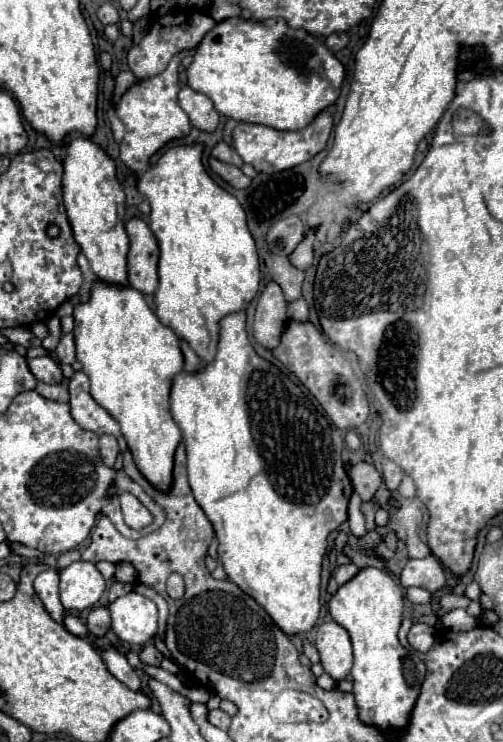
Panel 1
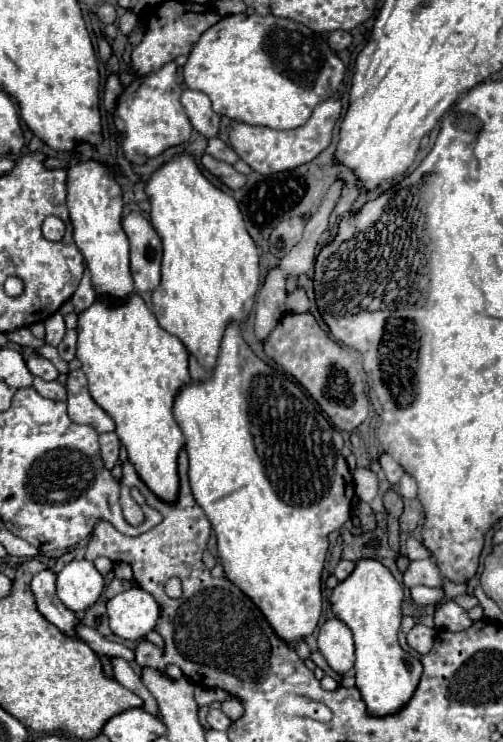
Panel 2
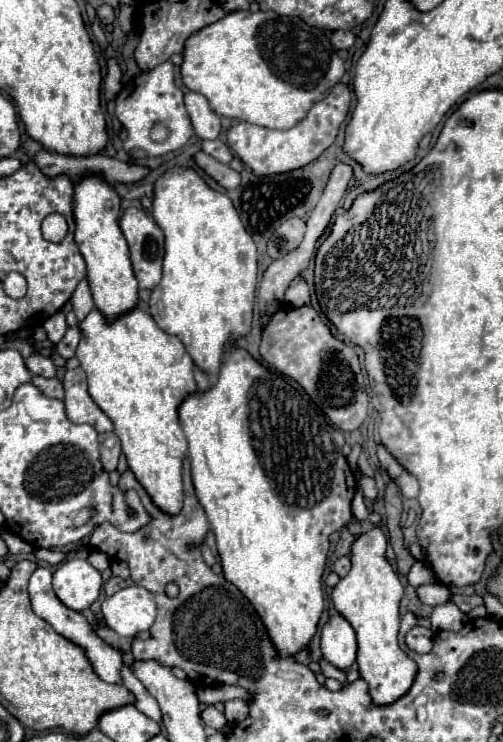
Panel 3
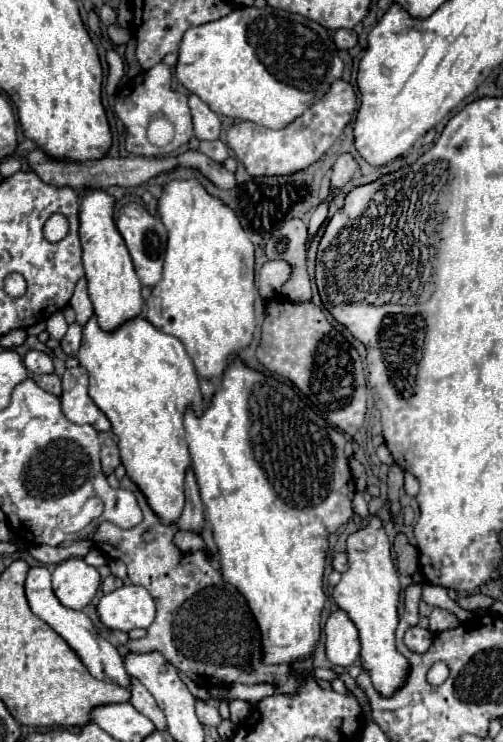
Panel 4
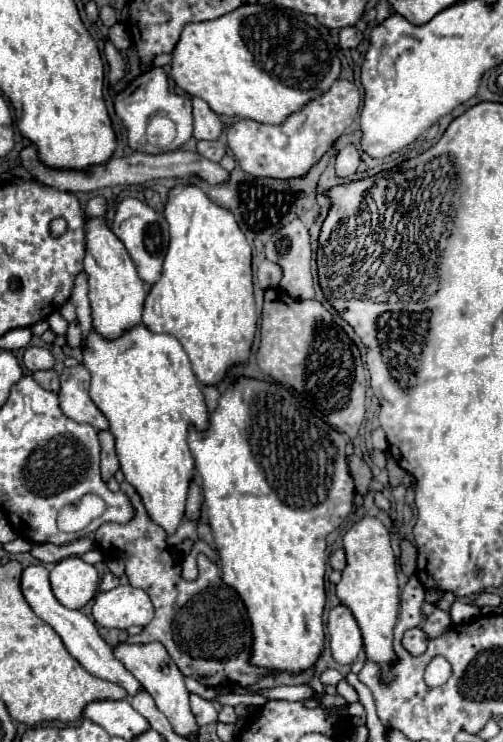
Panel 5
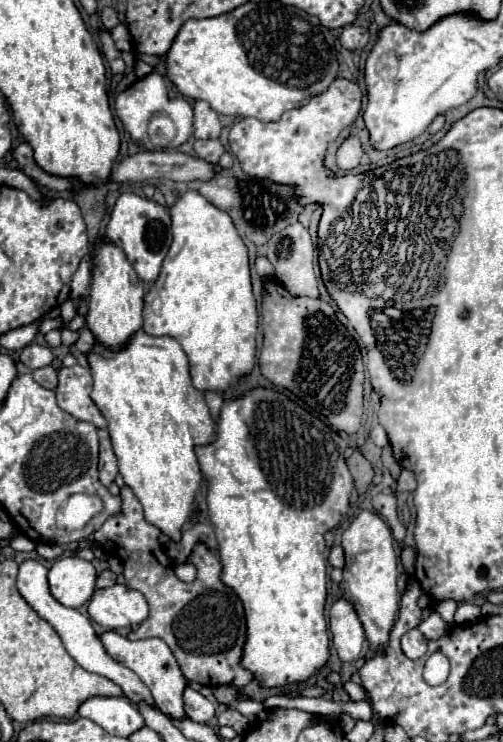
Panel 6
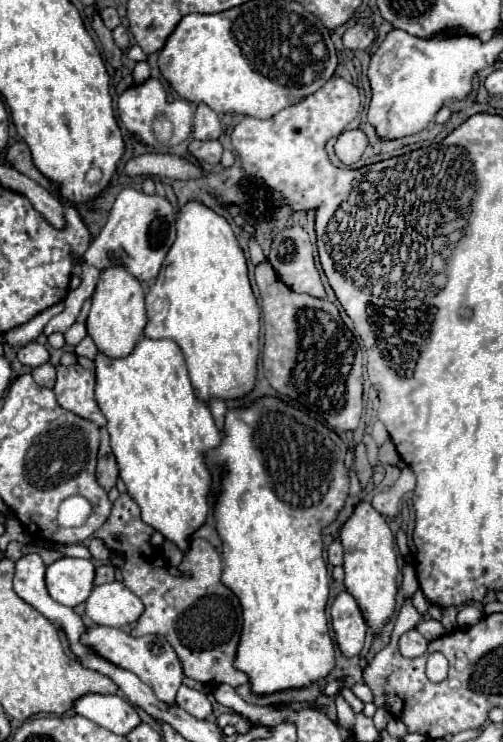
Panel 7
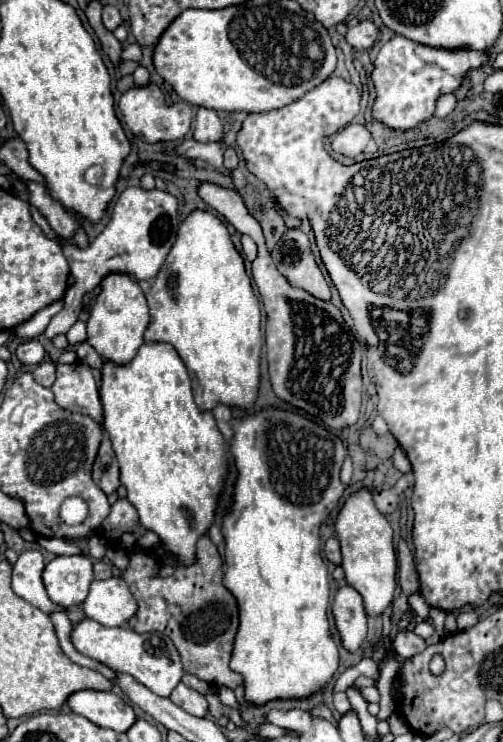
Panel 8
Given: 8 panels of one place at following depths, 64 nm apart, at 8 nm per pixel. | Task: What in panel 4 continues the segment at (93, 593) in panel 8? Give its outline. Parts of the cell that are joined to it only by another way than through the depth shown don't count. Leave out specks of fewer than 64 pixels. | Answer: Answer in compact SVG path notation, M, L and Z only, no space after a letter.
M130 584L104 594L96 606L96 614L106 628L128 632L132 628L148 628L156 608L146 588Z

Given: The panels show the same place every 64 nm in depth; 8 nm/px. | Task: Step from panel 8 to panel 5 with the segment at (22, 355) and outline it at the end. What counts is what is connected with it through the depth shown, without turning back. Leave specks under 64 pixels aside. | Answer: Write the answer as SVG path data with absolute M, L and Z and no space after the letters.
M28 346L24 352L24 364L30 372L36 370L48 370L54 366L54 356L50 354L50 350L40 348L40 346Z

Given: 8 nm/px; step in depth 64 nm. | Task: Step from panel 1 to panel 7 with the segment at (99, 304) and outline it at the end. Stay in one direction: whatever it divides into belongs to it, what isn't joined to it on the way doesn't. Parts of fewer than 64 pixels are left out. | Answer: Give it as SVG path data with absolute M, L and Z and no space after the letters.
M142 338L130 356L114 360L98 354L94 364L96 400L106 416L106 430L112 440L112 452L118 460L120 478L124 480L130 498L140 506L142 522L152 526L186 554L190 550L192 534L204 526L210 512L208 494L212 490L212 472L206 462L206 452L218 448L222 442L222 434L214 424L208 404L196 400L184 356L172 340Z

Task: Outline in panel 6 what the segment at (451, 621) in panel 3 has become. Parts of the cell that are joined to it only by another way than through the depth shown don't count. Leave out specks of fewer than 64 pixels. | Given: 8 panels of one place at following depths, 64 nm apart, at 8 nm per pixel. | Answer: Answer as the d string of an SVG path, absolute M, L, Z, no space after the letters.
M430 612L430 616L420 622L418 630L420 630L428 640L438 640L440 636L444 636L444 634L448 632L448 626L442 622L442 618L438 616L438 612Z

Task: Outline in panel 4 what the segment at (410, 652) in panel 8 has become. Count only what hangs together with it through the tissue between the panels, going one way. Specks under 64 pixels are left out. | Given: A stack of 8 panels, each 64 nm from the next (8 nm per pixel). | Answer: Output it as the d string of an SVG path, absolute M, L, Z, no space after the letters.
M414 626L410 630L406 630L404 634L404 644L412 650L412 652L426 652L428 646L432 644L432 632L424 630L420 626Z

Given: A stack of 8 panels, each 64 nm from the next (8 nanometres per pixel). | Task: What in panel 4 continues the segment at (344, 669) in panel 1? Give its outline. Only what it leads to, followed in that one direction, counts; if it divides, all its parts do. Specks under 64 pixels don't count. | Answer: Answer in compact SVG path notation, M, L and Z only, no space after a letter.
M344 610L330 614L324 626L326 656L334 666L352 666L360 656L358 630Z

